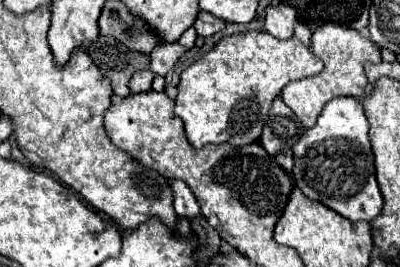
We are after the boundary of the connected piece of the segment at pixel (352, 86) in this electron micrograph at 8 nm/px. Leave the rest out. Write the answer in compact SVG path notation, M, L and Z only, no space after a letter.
M324 23L320 25L314 35L312 35L312 53L316 57L320 57L324 61L324 69L322 73L302 79L302 81L294 81L288 83L282 89L282 99L284 103L294 111L294 115L302 121L304 127L314 127L316 119L322 111L322 107L334 99L334 97L356 97L362 99L366 93L366 73L364 73L364 63L372 61L372 63L380 63L380 49L376 43L372 43L370 39L362 37L356 29L338 25L338 23Z

